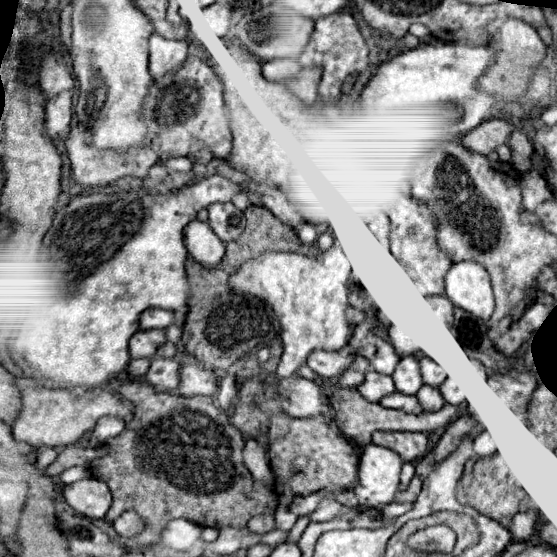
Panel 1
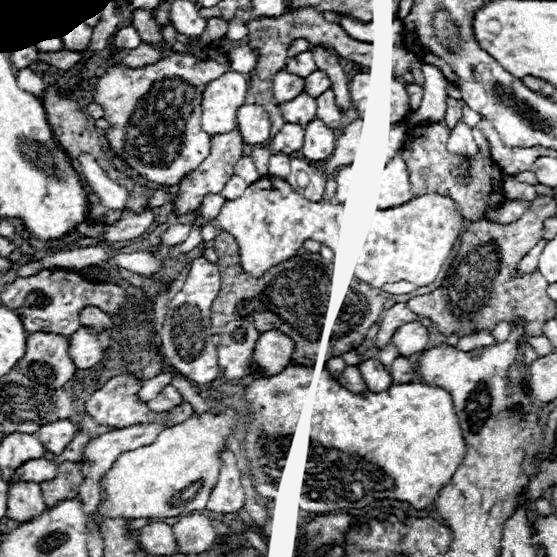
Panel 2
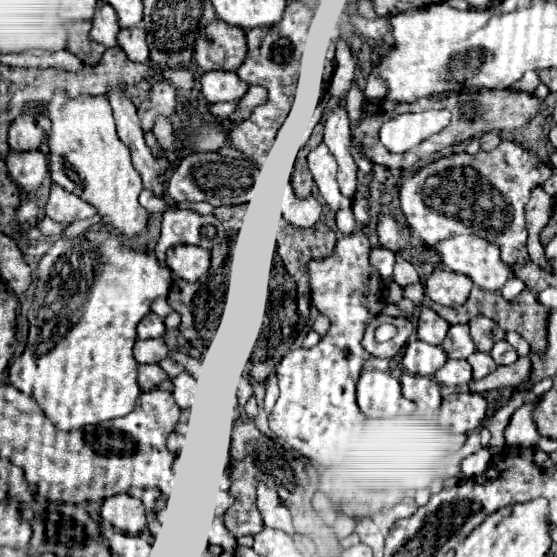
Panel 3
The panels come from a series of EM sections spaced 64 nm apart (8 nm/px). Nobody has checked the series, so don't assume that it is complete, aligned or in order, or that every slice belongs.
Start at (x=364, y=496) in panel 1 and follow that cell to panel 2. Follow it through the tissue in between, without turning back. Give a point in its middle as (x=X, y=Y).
(x=433, y=106)

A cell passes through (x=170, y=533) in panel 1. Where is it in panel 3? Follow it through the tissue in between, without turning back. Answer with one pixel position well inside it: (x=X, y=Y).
(x=271, y=543)

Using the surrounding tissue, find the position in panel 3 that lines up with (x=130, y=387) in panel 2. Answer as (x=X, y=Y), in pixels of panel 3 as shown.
(x=174, y=119)

